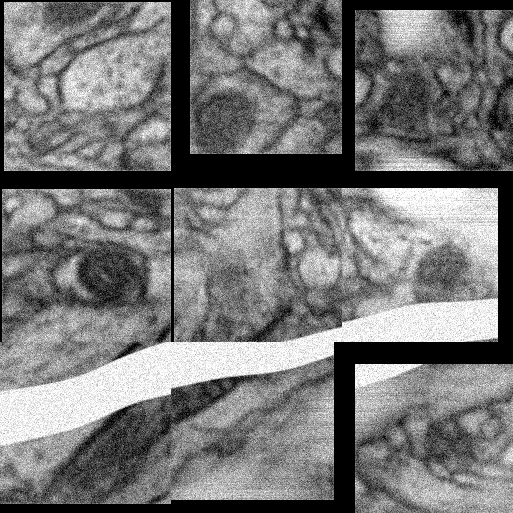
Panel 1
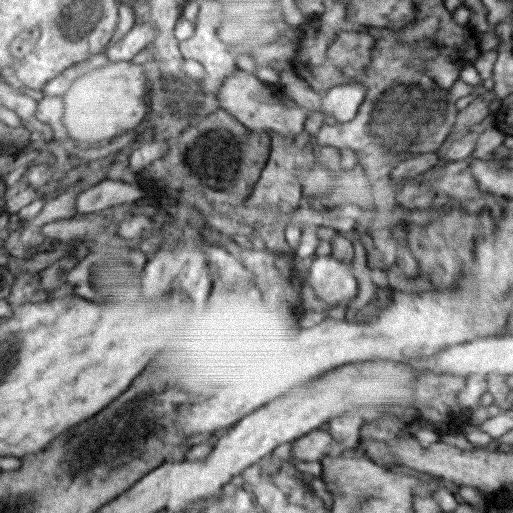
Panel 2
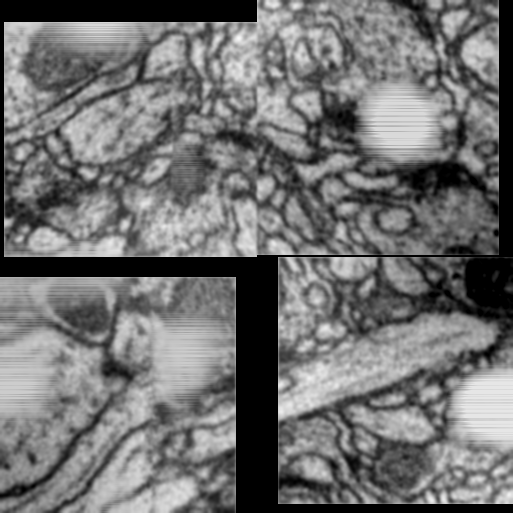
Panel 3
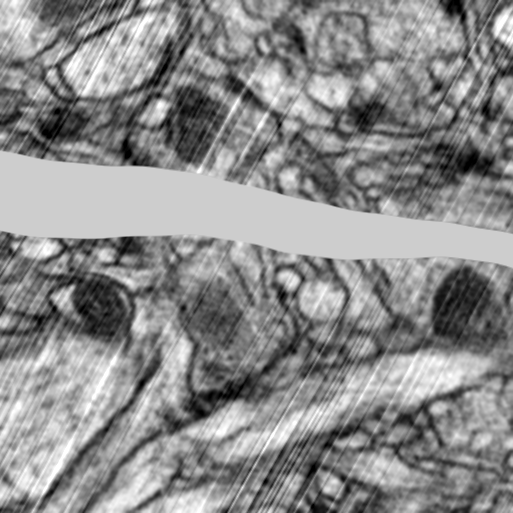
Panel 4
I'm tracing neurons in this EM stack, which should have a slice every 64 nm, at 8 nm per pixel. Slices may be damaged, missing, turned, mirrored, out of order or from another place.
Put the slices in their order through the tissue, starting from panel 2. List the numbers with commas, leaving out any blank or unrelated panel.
2, 1, 4, 3

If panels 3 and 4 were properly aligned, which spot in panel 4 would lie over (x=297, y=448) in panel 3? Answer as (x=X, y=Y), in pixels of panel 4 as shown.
(x=259, y=497)

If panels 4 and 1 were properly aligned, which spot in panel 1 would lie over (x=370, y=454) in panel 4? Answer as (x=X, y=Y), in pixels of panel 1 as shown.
(x=397, y=463)

